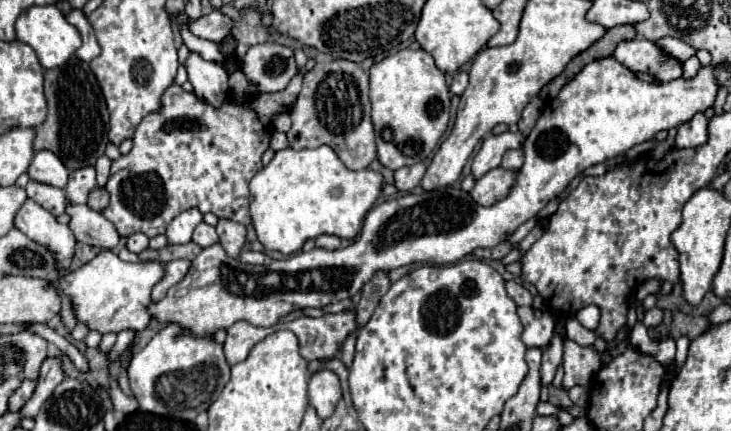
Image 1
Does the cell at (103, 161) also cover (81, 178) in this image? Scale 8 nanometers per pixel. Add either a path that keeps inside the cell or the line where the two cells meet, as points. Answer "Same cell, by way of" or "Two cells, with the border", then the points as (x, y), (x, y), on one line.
Two cells, with the border (95, 166), (95, 170), (97, 173), (97, 182), (100, 190)

